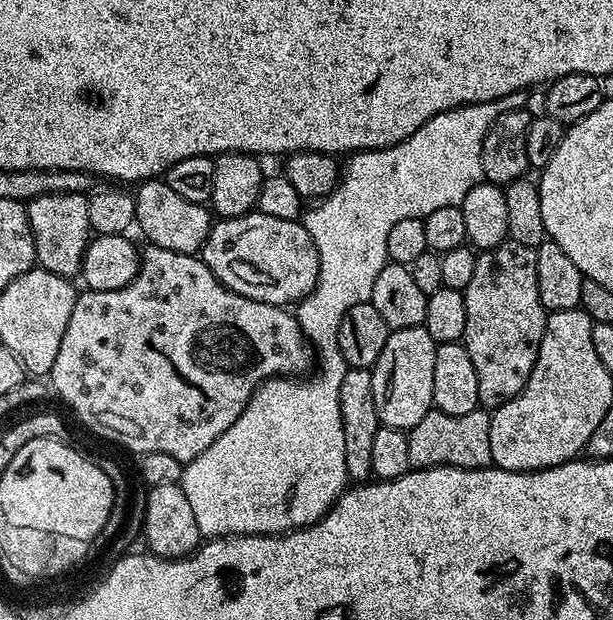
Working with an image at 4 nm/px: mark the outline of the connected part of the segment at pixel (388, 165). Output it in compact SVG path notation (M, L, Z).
M521 89L520 91L512 91L512 95L504 95L500 99L489 101L488 103L462 105L459 109L449 109L432 119L428 119L428 123L424 123L424 127L420 127L420 131L408 135L408 139L404 139L395 145L390 145L387 149L363 149L360 153L349 154L347 161L350 162L344 165L344 172L341 174L336 188L328 196L321 198L315 204L318 205L315 209L307 208L305 210L304 224L308 235L312 235L312 239L316 243L316 251L320 259L320 271L318 272L314 290L297 302L296 316L303 335L314 346L316 372L305 379L272 377L264 382L263 385L259 385L255 389L252 399L244 407L240 419L236 419L236 423L232 423L232 427L228 427L228 431L224 431L224 435L220 435L220 439L216 439L216 443L212 443L212 447L207 447L205 451L200 451L200 455L196 455L196 459L185 462L181 484L184 491L184 499L188 499L188 504L192 507L192 515L196 518L196 527L203 538L243 537L244 535L264 535L268 537L289 533L291 529L305 529L308 525L318 524L320 518L337 503L338 496L344 492L348 485L346 468L344 467L344 423L340 419L340 382L344 380L348 366L344 355L340 355L340 323L344 319L344 315L348 315L348 311L352 307L370 300L372 283L376 283L376 275L380 275L380 271L388 263L386 255L388 251L388 231L392 231L393 225L400 223L400 219L408 219L409 217L423 218L432 215L432 211L436 211L436 207L461 205L464 195L468 195L468 191L472 191L472 187L476 187L484 179L482 176L482 144L488 127L496 119L496 115L500 115L504 111L525 109L526 95L527 90Z

